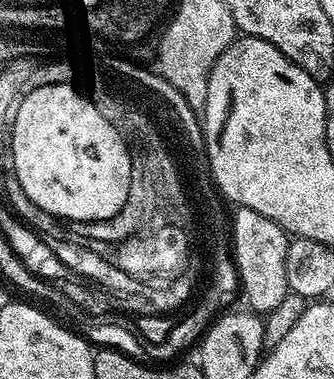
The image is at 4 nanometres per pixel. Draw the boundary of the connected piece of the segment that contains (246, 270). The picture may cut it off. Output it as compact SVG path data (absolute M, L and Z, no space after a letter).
M236 207L233 212L233 261L238 269L241 293L247 299L246 307L256 314L268 314L279 306L289 289L285 274L288 233L280 224L248 208Z

